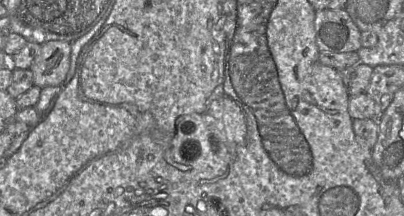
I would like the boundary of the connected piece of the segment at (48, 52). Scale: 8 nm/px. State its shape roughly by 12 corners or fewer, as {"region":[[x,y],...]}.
{"region":[[49,41],[30,66],[33,84],[63,85],[71,44]]}

